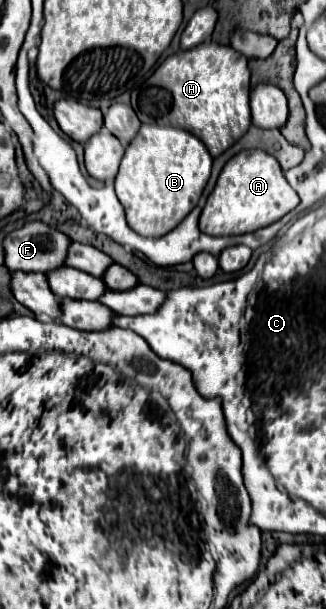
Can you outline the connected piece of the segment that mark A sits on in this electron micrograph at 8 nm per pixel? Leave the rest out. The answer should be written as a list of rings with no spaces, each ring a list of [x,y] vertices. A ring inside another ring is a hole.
[[[243,150],[221,170],[219,180],[203,206],[199,228],[209,236],[249,234],[281,220],[297,204],[299,196],[287,184],[279,162],[261,150]]]

